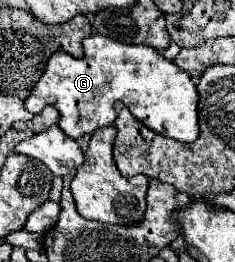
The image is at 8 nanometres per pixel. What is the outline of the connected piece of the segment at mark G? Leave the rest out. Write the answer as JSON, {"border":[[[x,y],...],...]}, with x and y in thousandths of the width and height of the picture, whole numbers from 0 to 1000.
{"border":[[[417,126],[374,134],[349,156],[349,172],[357,172],[357,218],[340,218],[340,225],[315,225],[306,210],[281,210],[255,195],[221,202],[179,294],[136,332],[128,363],[111,378],[94,378],[102,408],[128,431],[170,431],[196,401],[238,408],[255,431],[255,462],[247,462],[255,492],[289,523],[332,531],[332,523],[400,508],[426,485],[468,477],[494,454],[485,393],[528,385],[536,408],[562,424],[562,439],[604,454],[604,469],[621,485],[638,485],[647,500],[706,515],[723,531],[774,538],[774,546],[817,546],[843,531],[843,424],[834,424],[843,355],[834,355],[834,324],[817,317],[817,302],[791,271],[774,271],[757,248],[740,248],[732,233],[689,218],[664,187],[638,187],[621,172],[536,172],[536,164],[485,156],[485,149],[417,134]]]}

